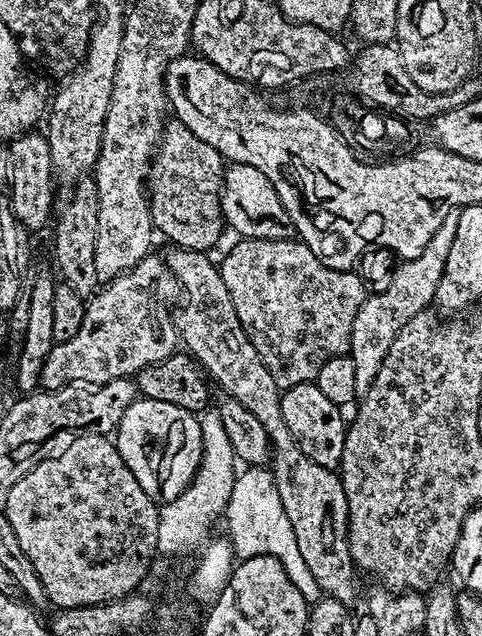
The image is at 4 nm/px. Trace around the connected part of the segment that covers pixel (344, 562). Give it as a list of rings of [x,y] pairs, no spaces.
[[[179,247],[169,250],[166,256],[168,272],[174,281],[176,277],[184,292],[184,310],[174,317],[183,348],[195,358],[205,374],[208,372],[220,384],[223,392],[238,399],[242,407],[247,407],[262,422],[272,444],[270,468],[274,487],[278,487],[282,511],[286,511],[286,519],[290,519],[290,527],[294,527],[294,539],[298,539],[302,559],[306,559],[310,573],[318,579],[323,596],[338,599],[338,603],[349,607],[355,606],[360,593],[356,586],[358,570],[352,562],[346,491],[339,476],[333,470],[318,467],[318,463],[298,447],[298,439],[290,435],[290,427],[286,427],[286,419],[282,419],[282,390],[274,383],[274,375],[270,375],[266,363],[262,363],[262,355],[258,355],[252,338],[246,335],[242,323],[238,323],[238,311],[234,311],[234,303],[230,303],[230,291],[226,291],[226,283],[222,283],[217,262],[212,262],[207,252]]]

